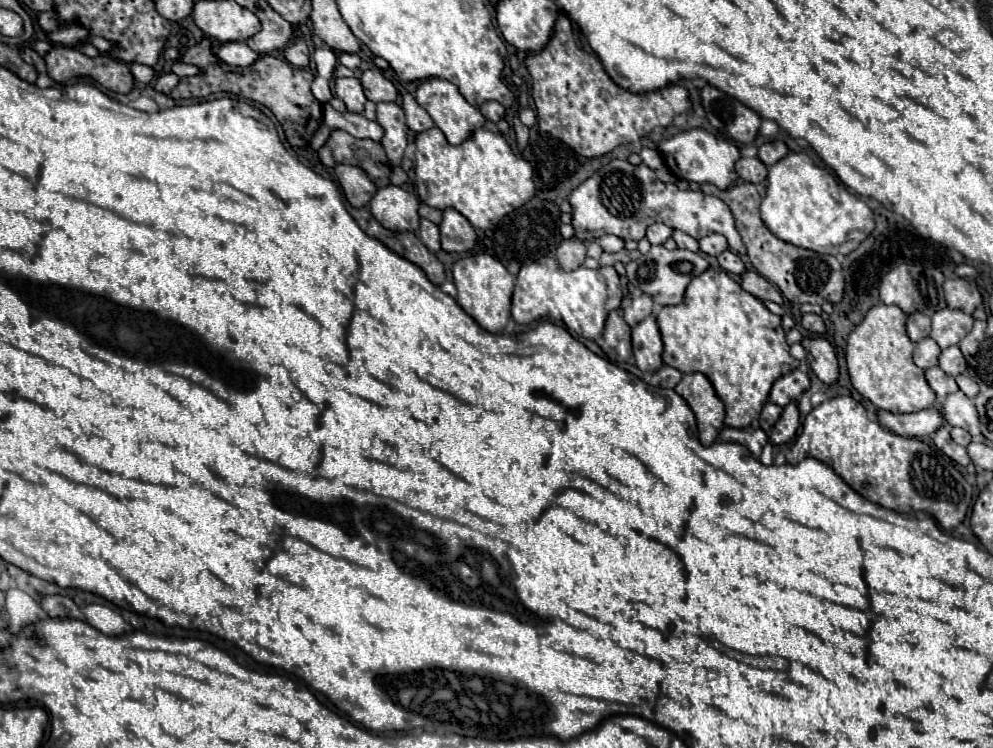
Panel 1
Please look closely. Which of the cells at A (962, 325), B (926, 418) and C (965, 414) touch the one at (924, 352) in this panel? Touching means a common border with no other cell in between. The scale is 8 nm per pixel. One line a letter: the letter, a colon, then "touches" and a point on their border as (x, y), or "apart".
A: touches (935, 342)
B: apart
C: apart

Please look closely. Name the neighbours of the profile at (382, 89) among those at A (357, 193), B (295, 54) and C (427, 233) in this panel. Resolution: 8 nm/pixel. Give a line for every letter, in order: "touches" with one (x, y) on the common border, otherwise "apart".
A: apart
B: apart
C: apart

